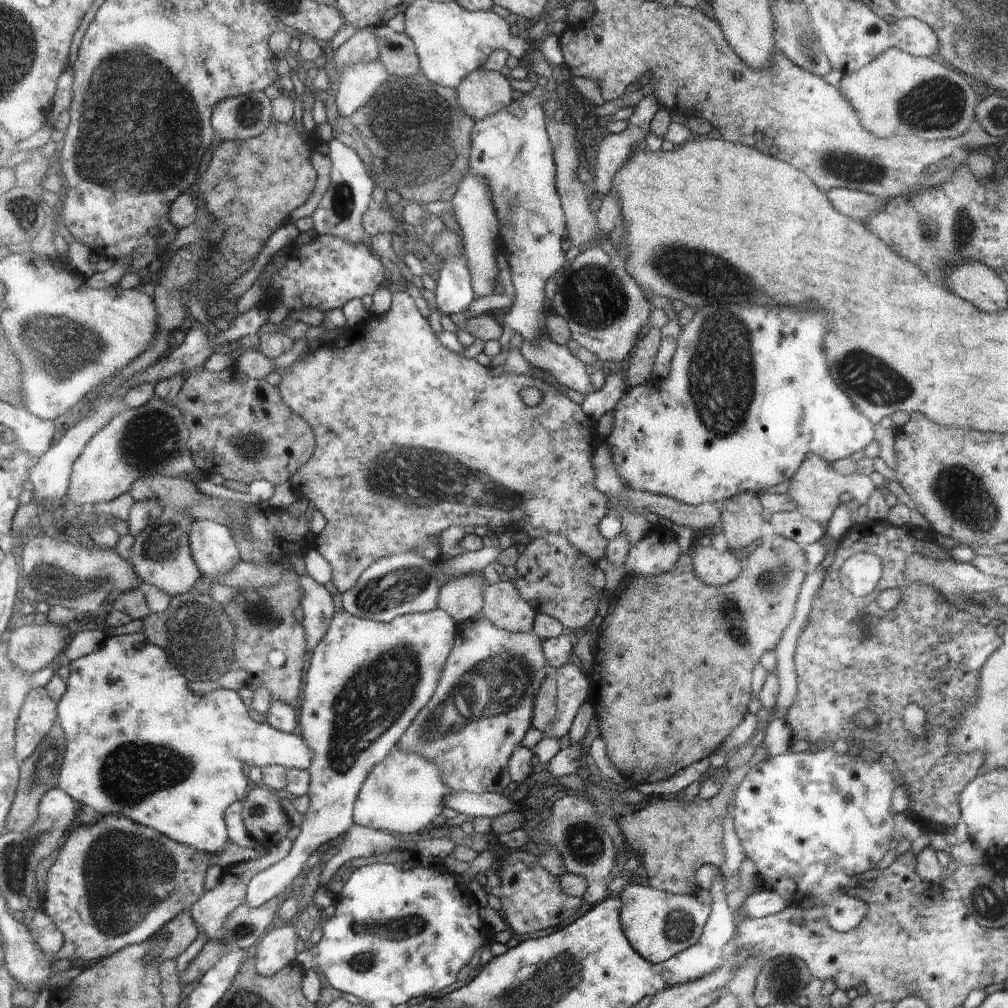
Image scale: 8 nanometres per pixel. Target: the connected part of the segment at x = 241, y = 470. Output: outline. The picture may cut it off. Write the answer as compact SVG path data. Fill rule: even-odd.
M231 366L224 372L212 372L206 367L186 376L176 401L192 432L194 460L208 475L221 474L225 479L244 484L267 480L270 484L290 481L313 456L316 434L312 426L282 400L280 389L270 380L251 379Z

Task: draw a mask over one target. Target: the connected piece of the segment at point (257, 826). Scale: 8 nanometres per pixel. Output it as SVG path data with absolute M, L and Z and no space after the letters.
M253 785L250 796L242 801L241 817L248 834L262 847L275 847L283 838L286 838L291 828L291 819L280 805L280 794L263 785Z

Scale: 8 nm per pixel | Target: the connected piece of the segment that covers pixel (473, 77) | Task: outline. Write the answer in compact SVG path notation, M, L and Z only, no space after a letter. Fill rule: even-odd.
M484 67L471 72L456 87L458 105L474 120L500 112L512 102L510 82L500 74Z

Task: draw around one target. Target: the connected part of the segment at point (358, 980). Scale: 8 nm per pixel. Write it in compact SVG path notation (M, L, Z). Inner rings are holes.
M395 860L395 864L394 864L394 862L393 862L393 864L390 864L390 863L389 863L389 864L386 864L386 863L387 863L387 862L380 862L380 864L377 864L377 863L374 863L374 864L368 864L368 865L367 865L367 866L362 866L362 867L361 867L361 868L358 868L358 870L356 870L356 872L353 872L353 873L352 873L352 874L351 874L351 875L350 875L350 876L349 876L349 877L348 877L348 878L347 878L347 879L346 879L346 882L345 882L345 883L344 883L344 884L343 884L343 887L342 887L342 890L341 890L341 892L340 892L340 895L338 895L338 896L337 896L337 900L336 900L336 902L335 902L335 905L336 905L336 911L335 911L335 912L334 912L334 915L333 915L333 916L332 916L332 917L330 917L330 918L325 918L325 921L324 921L324 922L323 922L323 923L322 923L322 924L321 924L321 926L322 926L322 932L323 932L323 934L322 934L322 937L321 937L321 939L320 939L320 941L319 941L319 942L318 942L318 943L317 943L317 944L315 944L315 945L308 945L308 947L307 947L307 949L305 949L305 950L304 950L304 951L303 951L303 952L302 952L302 953L300 953L300 954L297 954L297 958L296 958L296 959L295 959L295 962L297 962L297 963L298 963L298 964L301 964L301 965L302 965L302 966L303 966L303 967L304 967L304 968L310 968L310 969L314 969L314 970L315 970L315 971L316 971L316 970L317 970L317 969L320 969L320 970L318 970L318 972L321 972L321 973L322 973L322 974L323 974L323 975L324 975L324 977L325 977L325 978L326 978L326 980L328 980L328 984L330 984L330 986L332 986L332 988L336 988L336 990L340 990L340 991L341 991L341 992L344 992L344 994L345 994L345 995L346 995L346 997L349 997L349 998L350 998L350 996L354 996L354 998L360 998L360 1000L356 1000L356 1001L357 1001L357 1002L359 1002L359 1001L361 1001L361 1000L364 1000L364 1002L374 1002L374 1000L378 1000L378 998L386 998L386 1000L390 1000L390 1002L392 1002L392 1004L393 1004L393 1005L394 1005L394 1006L396 1006L396 1007L397 1007L397 1006L398 1006L398 1005L399 1005L399 1004L404 1004L404 1003L406 1003L406 1002L408 1002L408 1000L410 1000L410 998L418 998L418 996L432 996L432 994L436 994L436 992L446 992L446 988L454 988L454 984L458 984L458 976L462 976L462 968L470 968L470 964L474 964L474 956L478 956L478 952L482 952L482 951L483 951L483 949L484 949L484 948L490 948L490 946L491 946L491 945L492 945L492 944L494 944L494 942L495 942L495 934L496 934L496 933L495 933L495 932L494 932L494 931L493 931L493 930L492 930L492 929L491 929L491 928L490 928L490 924L486 924L486 920L482 920L482 912L480 912L480 908L481 908L481 907L480 907L480 904L478 904L478 902L479 902L479 901L480 901L480 899L479 899L479 898L478 898L478 896L477 896L477 895L475 895L475 894L474 894L474 893L472 893L472 891L470 891L470 888L469 888L469 887L468 887L468 882L467 882L467 881L466 881L466 880L464 880L464 878L463 878L463 877L462 877L462 878L459 878L459 877L457 877L457 876L456 876L456 875L454 875L454 874L450 874L450 873L448 873L448 872L447 872L447 871L446 871L446 872L444 872L444 871L443 871L443 872L440 872L440 871L438 871L438 870L435 870L435 869L434 869L434 868L433 868L433 866L430 866L430 867L429 867L429 868L424 868L424 867L422 867L422 866L418 866L418 867L416 867L416 868L411 868L411 869L409 869L409 870L404 870L404 868L402 868L402 867L401 867L401 866L400 866L400 865L399 865L399 866L396 866L396 860Z

